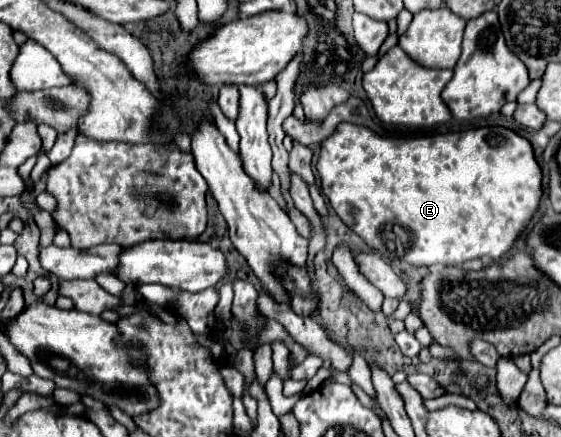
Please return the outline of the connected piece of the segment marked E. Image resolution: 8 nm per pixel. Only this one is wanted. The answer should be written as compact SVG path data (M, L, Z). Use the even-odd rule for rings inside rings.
M341 123L337 131L321 143L317 171L329 205L345 225L385 259L399 257L417 267L463 265L483 255L501 259L517 241L519 215L525 215L525 221L529 221L543 197L543 173L535 159L533 145L505 127L479 127L403 139L381 137L363 125ZM507 207L511 207L511 225L505 217Z

